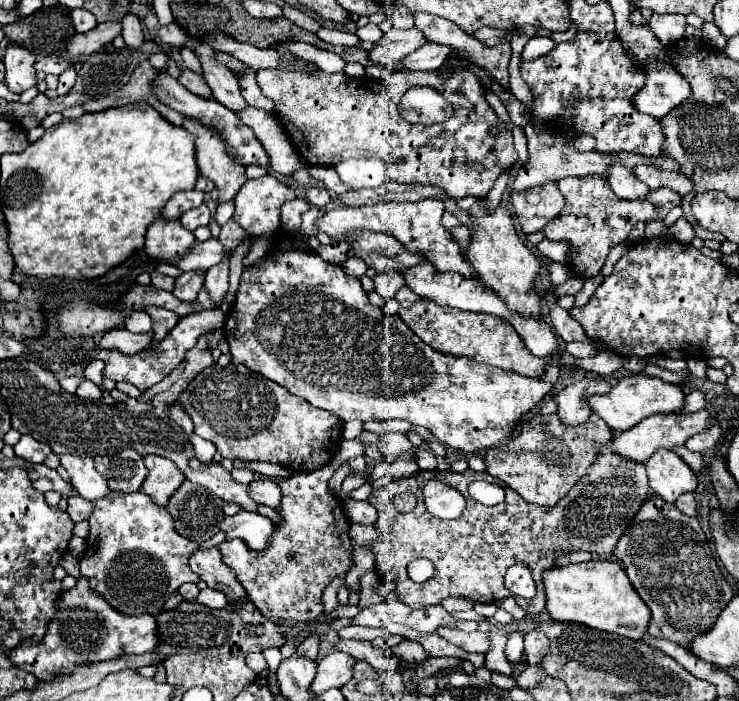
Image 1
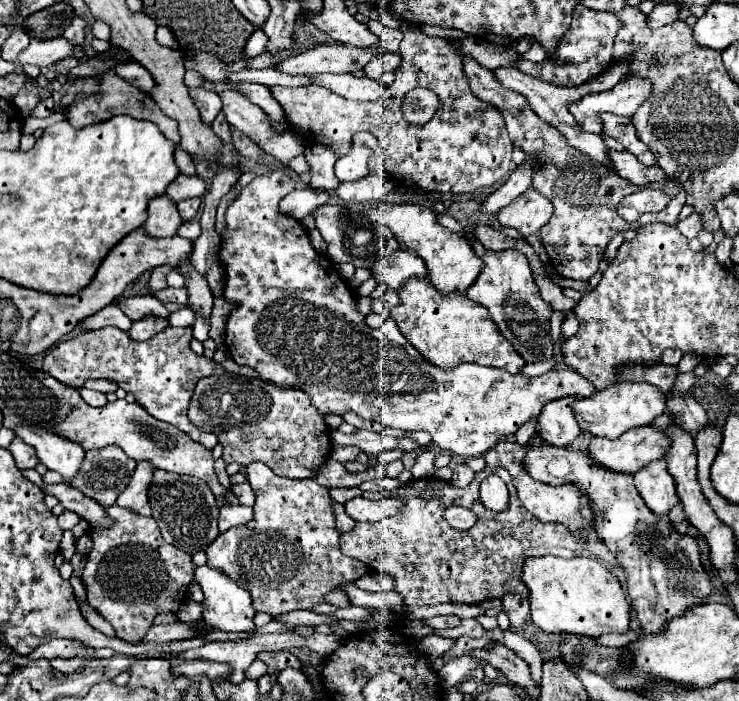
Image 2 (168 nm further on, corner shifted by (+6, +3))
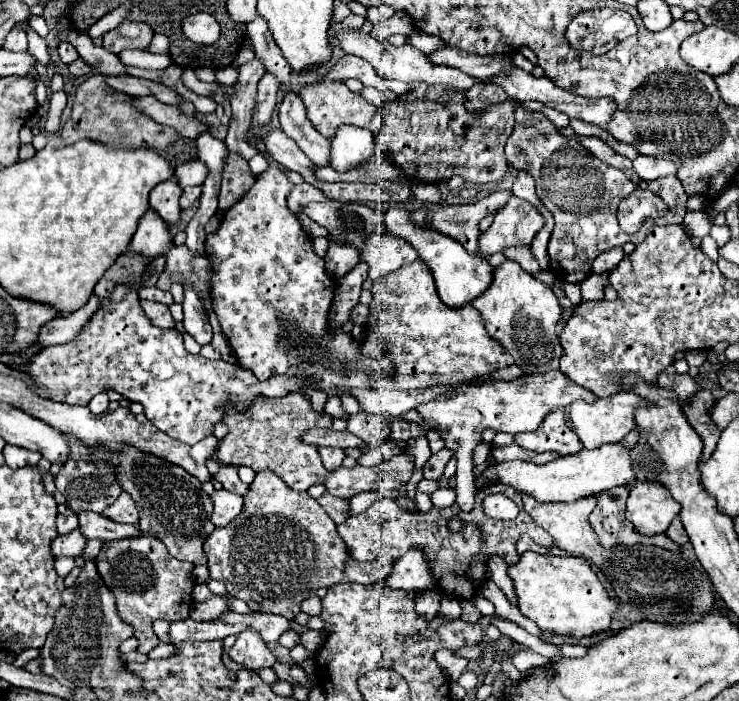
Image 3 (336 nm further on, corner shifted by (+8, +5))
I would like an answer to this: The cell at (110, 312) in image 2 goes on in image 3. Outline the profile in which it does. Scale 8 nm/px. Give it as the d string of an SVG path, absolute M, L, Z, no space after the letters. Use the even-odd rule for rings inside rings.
M91 296L89 302L79 308L77 312L69 314L69 316L57 316L51 322L47 322L41 328L41 346L49 346L49 344L65 344L69 342L77 332L83 330L83 326L91 320L91 316L101 308L101 298L99 296Z

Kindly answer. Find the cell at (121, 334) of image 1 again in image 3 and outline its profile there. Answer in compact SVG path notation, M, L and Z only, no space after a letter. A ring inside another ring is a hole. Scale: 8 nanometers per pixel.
M141 300L141 308L153 326L159 326L159 328L173 328L175 326L175 320L173 320L173 316L165 304Z

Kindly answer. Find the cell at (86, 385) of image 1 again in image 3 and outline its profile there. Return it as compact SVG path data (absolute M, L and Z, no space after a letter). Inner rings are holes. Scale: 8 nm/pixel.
M101 392L101 394L93 396L93 400L89 402L89 408L91 408L93 412L101 414L101 412L105 412L105 410L107 410L107 404L109 404L109 398L107 398L107 394L105 394L105 392Z

